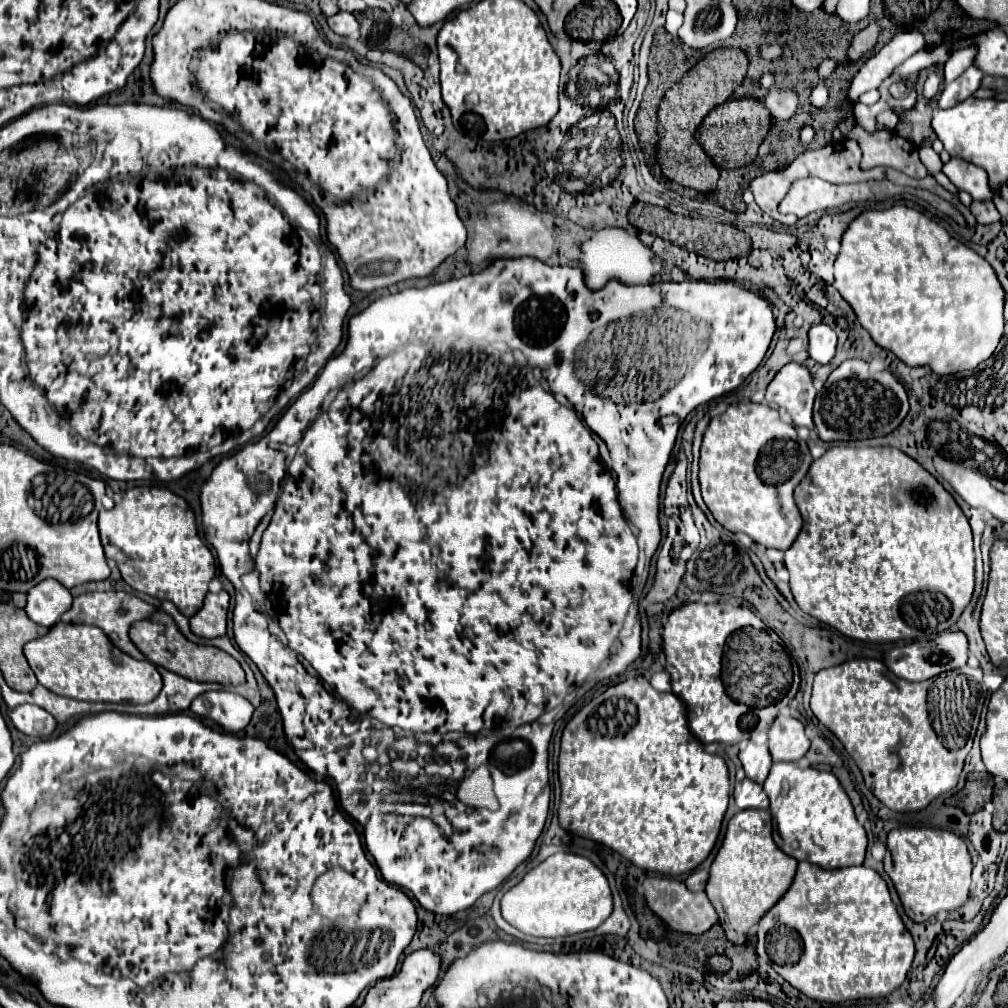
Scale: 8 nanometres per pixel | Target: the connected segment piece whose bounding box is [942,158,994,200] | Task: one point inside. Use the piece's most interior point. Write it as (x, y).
(965, 176)

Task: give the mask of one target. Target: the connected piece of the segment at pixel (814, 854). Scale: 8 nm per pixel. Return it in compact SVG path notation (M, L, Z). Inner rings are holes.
M776 762L764 782L764 792L770 798L774 840L782 852L826 870L862 864L868 838L856 822L850 798L834 774L798 768L794 762Z

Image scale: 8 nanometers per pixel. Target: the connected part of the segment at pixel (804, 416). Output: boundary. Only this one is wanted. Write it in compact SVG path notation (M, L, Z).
M790 362L774 376L768 384L766 402L778 404L784 408L796 426L814 428L812 422L812 404L816 398L816 388L806 366Z

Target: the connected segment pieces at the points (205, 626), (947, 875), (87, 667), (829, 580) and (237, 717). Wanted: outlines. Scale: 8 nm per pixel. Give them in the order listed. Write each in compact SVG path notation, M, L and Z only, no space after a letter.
M228 592L206 594L204 606L190 618L192 632L200 638L218 638L226 634L226 614L228 614Z
M896 828L888 834L884 870L896 886L904 912L914 922L926 922L940 910L956 910L968 898L972 860L960 836L940 828Z
M58 622L46 636L28 642L24 656L42 686L80 702L142 706L154 700L162 688L162 676L152 662L124 654L92 625Z
M841 443L829 447L818 460L812 462L808 474L794 490L794 500L802 514L802 532L794 540L794 544L786 550L786 568L790 572L790 588L796 604L810 616L820 622L830 624L838 632L848 638L862 642L896 642L896 640L916 640L916 638L932 638L944 630L948 630L964 608L968 606L974 592L974 550L972 550L972 530L968 518L956 504L950 492L942 488L942 484L926 472L916 460L900 452L892 446L863 446L855 443Z
M226 690L208 692L204 696L198 696L192 702L190 710L198 716L212 718L216 724L220 724L228 732L244 730L254 712L252 704L244 696L226 692Z

